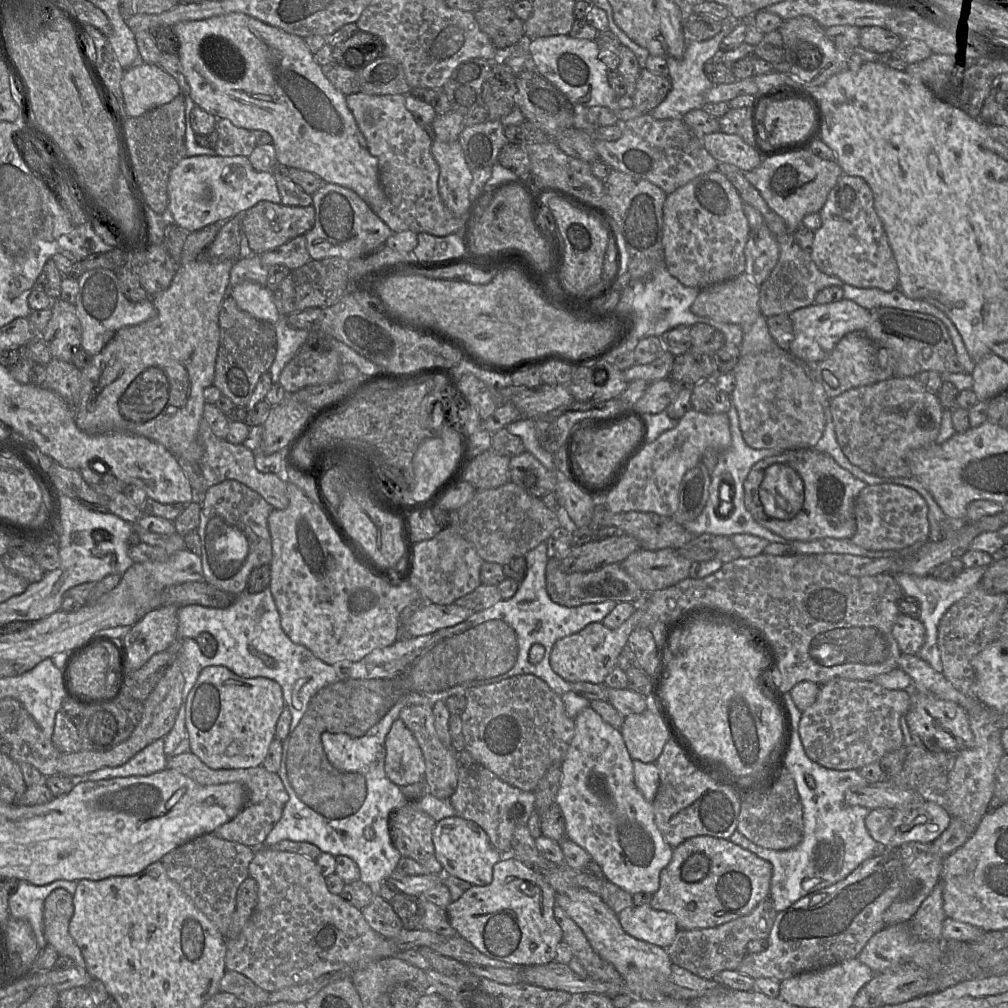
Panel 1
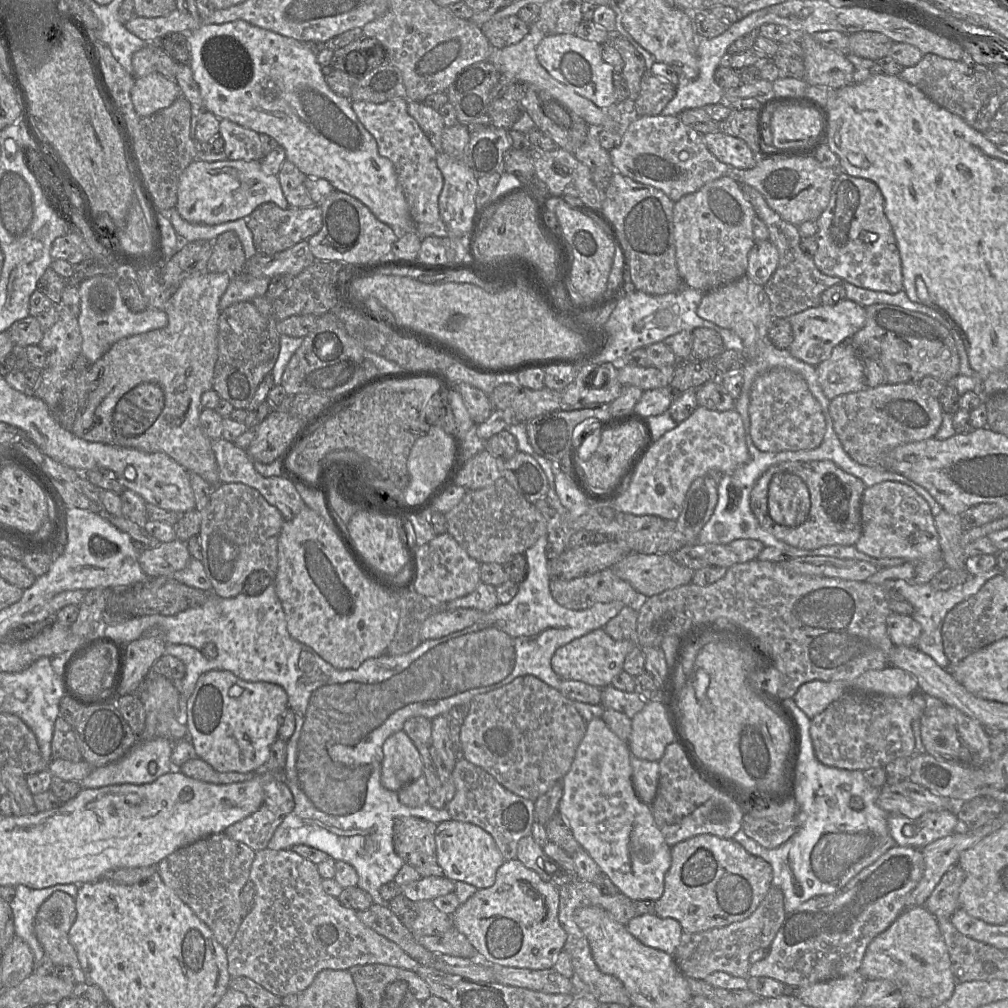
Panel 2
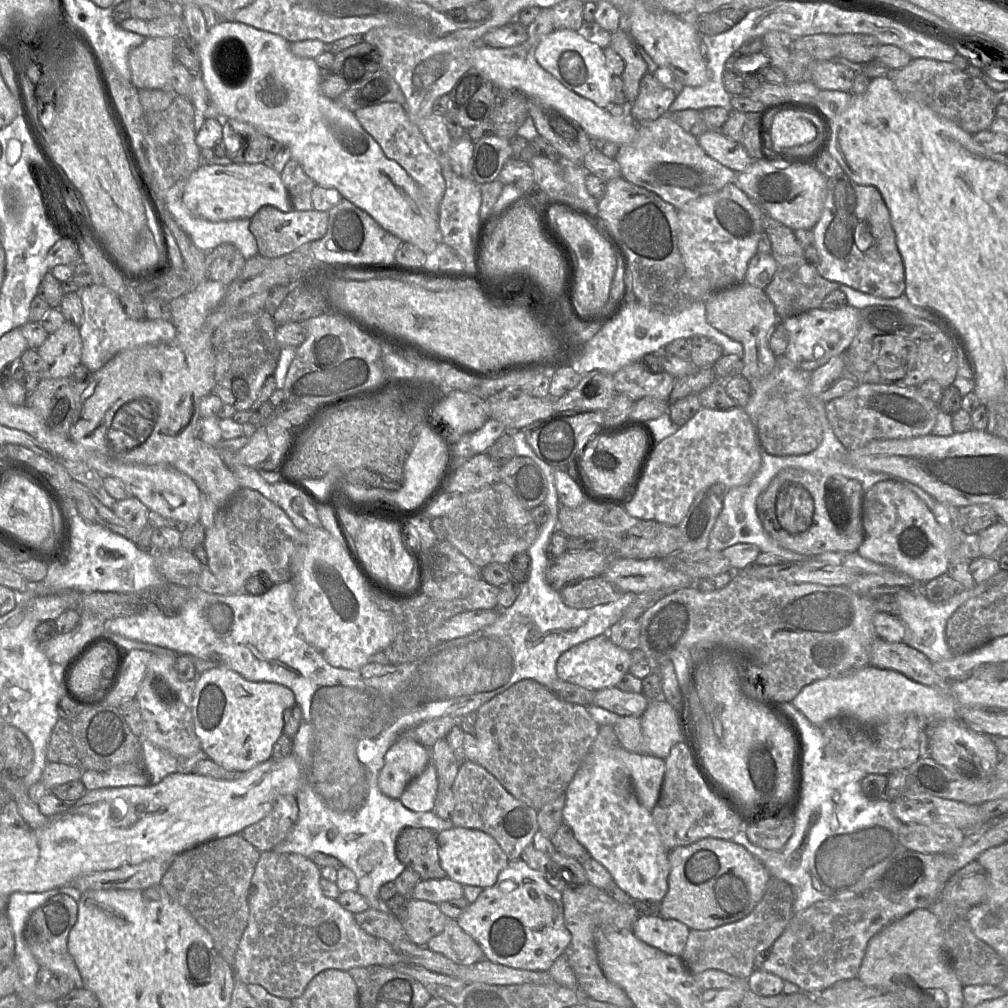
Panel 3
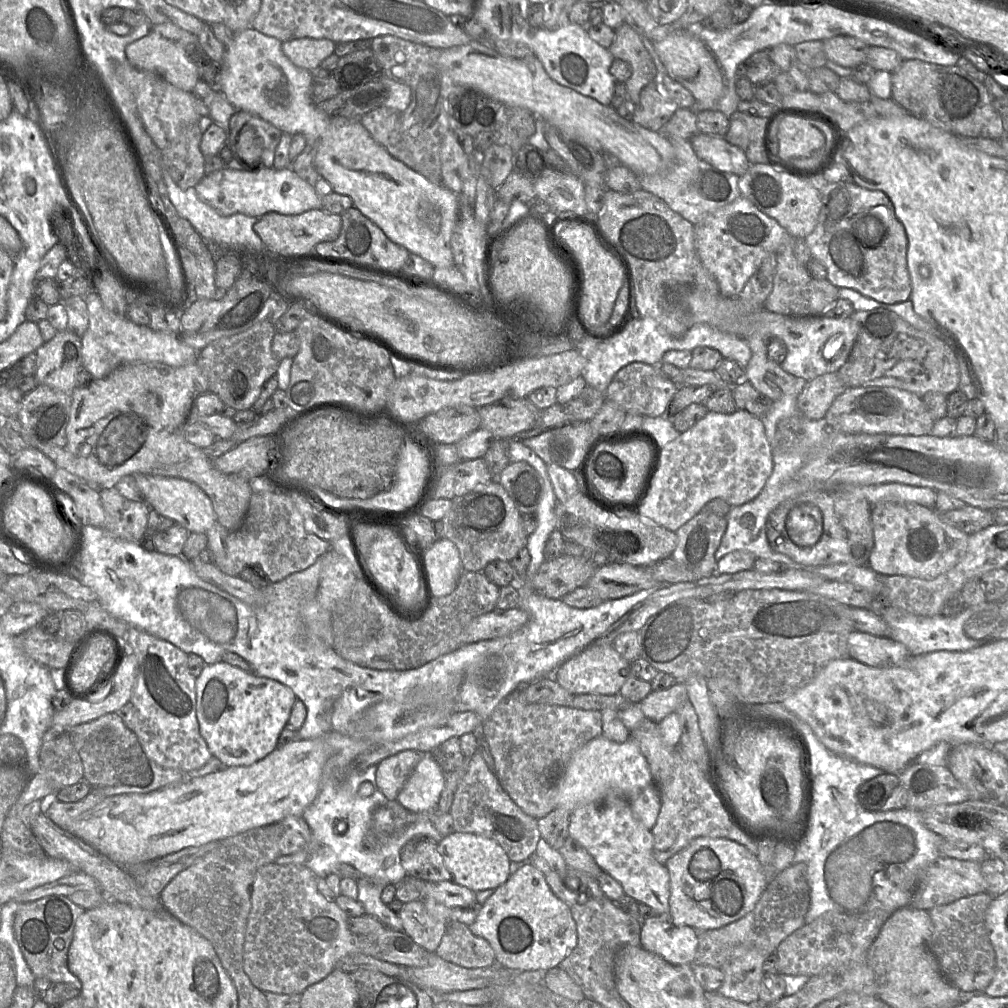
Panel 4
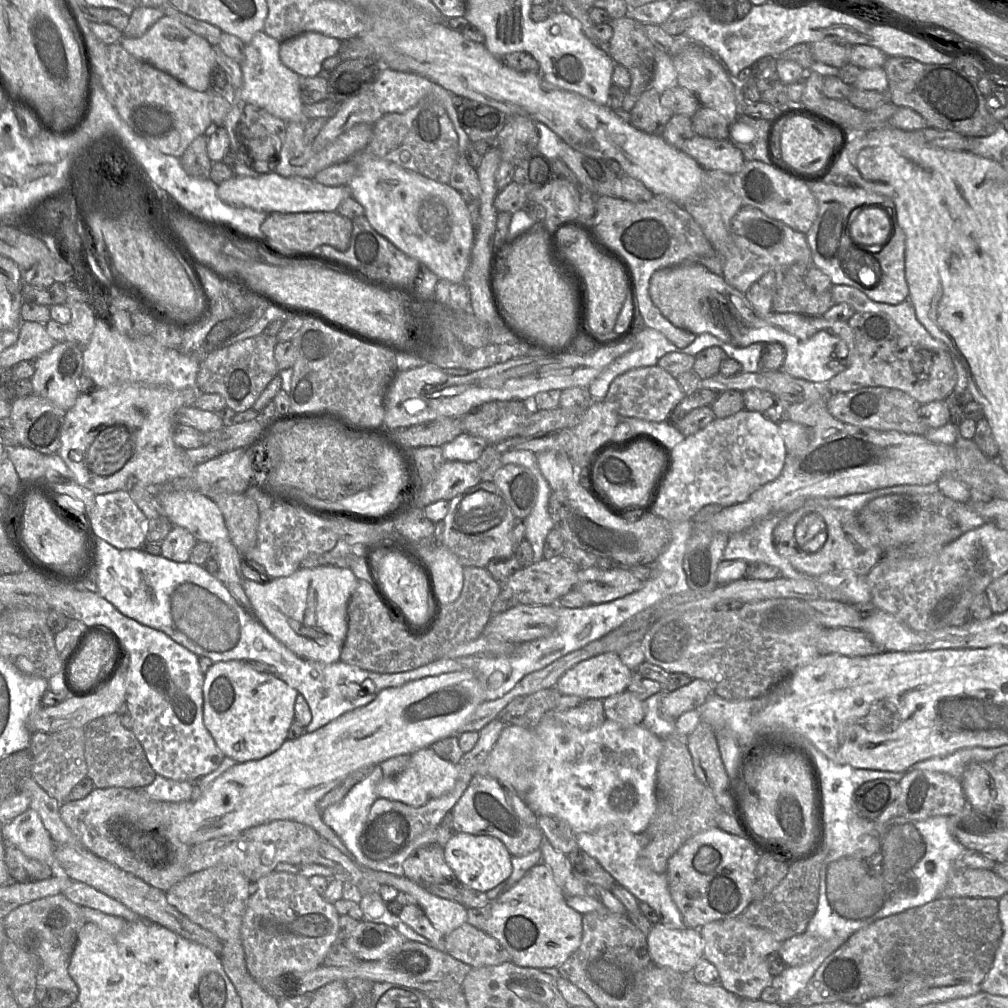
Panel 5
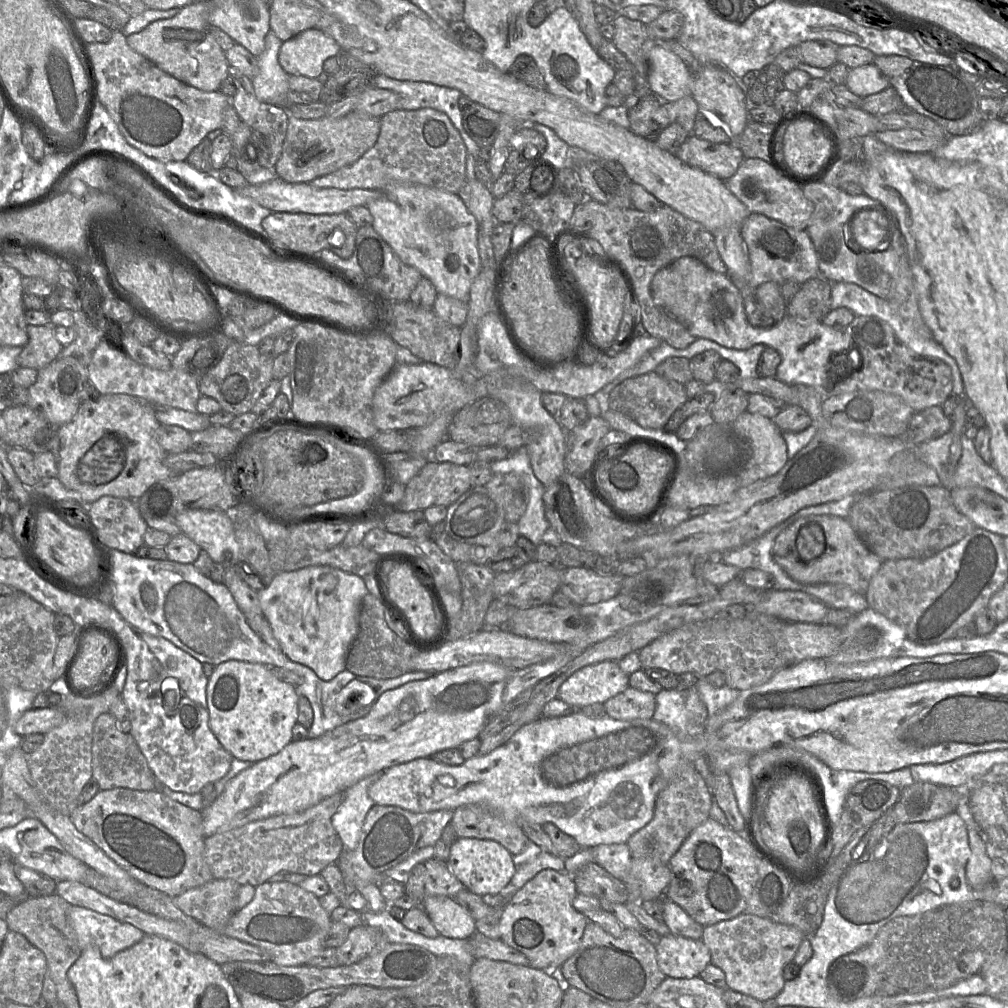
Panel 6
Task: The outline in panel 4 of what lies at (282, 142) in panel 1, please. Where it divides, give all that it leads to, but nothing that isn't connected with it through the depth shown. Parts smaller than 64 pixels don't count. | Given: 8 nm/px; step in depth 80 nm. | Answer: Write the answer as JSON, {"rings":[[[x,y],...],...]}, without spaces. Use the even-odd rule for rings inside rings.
{"rings":[[[248,28],[241,32],[235,33],[232,42],[225,47],[225,55],[220,65],[220,71],[217,76],[217,89],[224,95],[226,100],[232,104],[237,110],[244,110],[253,115],[257,115],[265,121],[271,123],[282,132],[295,134],[303,134],[307,144],[316,144],[317,152],[315,155],[315,168],[319,176],[324,179],[332,191],[349,196],[356,207],[364,216],[376,224],[385,235],[394,243],[406,248],[410,253],[417,254],[427,260],[434,268],[448,268],[455,265],[454,256],[451,250],[451,237],[459,220],[460,197],[442,184],[435,184],[425,178],[423,175],[412,170],[403,162],[392,157],[387,150],[378,144],[371,134],[361,124],[359,119],[348,119],[345,117],[331,117],[325,114],[317,104],[311,99],[311,86],[314,78],[314,72],[295,66],[283,53],[282,42],[278,39],[265,35],[253,28]]]}

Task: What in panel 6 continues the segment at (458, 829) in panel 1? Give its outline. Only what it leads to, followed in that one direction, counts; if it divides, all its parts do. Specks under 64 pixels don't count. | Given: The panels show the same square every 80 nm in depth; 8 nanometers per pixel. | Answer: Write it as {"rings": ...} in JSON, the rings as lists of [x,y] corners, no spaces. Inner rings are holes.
{"rings":[[[458,837],[450,846],[446,864],[465,889],[480,896],[499,894],[517,870],[513,855],[503,845],[490,839]]]}

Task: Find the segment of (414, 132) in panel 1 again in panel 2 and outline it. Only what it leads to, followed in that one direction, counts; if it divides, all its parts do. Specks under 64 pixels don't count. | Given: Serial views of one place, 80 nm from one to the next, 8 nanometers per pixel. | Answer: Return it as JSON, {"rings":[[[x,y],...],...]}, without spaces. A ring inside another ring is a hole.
{"rings":[[[394,98],[383,103],[352,101],[351,106],[365,129],[376,140],[379,154],[394,165],[399,184],[406,198],[415,224],[415,232],[422,239],[428,236],[447,237],[448,231],[439,212],[439,196],[443,176],[437,166],[437,151],[407,111],[408,99]]]}

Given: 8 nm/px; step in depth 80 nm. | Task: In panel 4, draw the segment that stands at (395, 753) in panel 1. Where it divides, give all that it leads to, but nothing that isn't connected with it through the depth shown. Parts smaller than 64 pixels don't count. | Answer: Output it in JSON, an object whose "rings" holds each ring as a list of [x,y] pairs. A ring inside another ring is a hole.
{"rings":[[[406,750],[391,755],[378,764],[376,783],[388,800],[397,800],[406,780],[421,760],[423,753]]]}

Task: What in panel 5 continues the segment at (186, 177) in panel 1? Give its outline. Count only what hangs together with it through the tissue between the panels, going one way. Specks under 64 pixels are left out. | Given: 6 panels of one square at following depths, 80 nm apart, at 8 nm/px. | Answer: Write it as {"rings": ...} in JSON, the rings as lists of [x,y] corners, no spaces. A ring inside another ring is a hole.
{"rings":[[[275,172],[265,173],[259,177],[235,175],[218,185],[217,195],[229,205],[267,213],[335,212],[344,199],[352,197],[347,186],[325,186],[314,179],[285,178]]]}

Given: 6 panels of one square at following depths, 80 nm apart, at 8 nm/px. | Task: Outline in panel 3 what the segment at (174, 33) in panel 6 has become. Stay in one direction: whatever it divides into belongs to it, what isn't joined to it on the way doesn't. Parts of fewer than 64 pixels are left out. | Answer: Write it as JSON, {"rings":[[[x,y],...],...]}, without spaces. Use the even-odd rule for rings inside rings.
{"rings":[[[146,38],[143,44],[130,51],[131,82],[137,89],[162,89],[178,95],[171,86],[176,38]]]}

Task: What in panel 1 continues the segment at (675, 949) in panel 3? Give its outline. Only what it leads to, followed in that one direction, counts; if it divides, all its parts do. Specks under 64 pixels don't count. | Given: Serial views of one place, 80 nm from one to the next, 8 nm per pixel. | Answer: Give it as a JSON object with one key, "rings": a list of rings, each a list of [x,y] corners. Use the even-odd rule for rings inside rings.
{"rings":[[[650,905],[632,906],[617,914],[623,930],[630,936],[667,949],[673,942],[679,927],[675,915],[667,911],[655,910]]]}

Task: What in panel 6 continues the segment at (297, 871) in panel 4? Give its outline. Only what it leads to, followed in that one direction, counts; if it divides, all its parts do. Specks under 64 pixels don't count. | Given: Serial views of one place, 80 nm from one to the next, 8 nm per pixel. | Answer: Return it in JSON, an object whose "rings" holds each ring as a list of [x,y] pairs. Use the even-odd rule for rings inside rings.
{"rings":[[[264,882],[255,887],[250,903],[235,912],[220,934],[257,946],[280,966],[306,965],[325,948],[331,915],[313,893],[291,882]]]}

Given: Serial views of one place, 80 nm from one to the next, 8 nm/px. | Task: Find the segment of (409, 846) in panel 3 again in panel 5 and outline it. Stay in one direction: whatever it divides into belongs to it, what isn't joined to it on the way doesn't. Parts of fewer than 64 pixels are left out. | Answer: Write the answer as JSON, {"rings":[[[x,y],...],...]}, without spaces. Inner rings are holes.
{"rings":[[[439,844],[421,847],[403,862],[405,876],[421,885],[456,883]]]}

